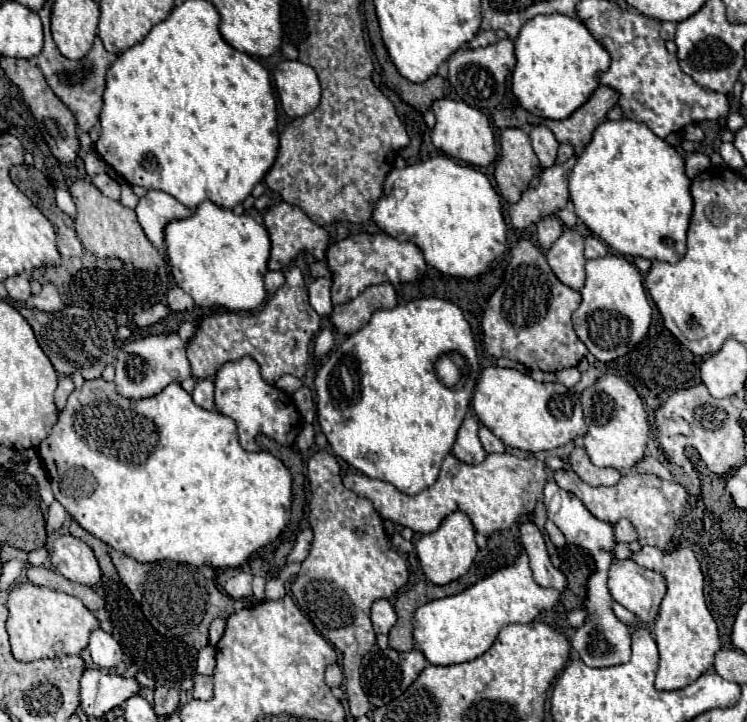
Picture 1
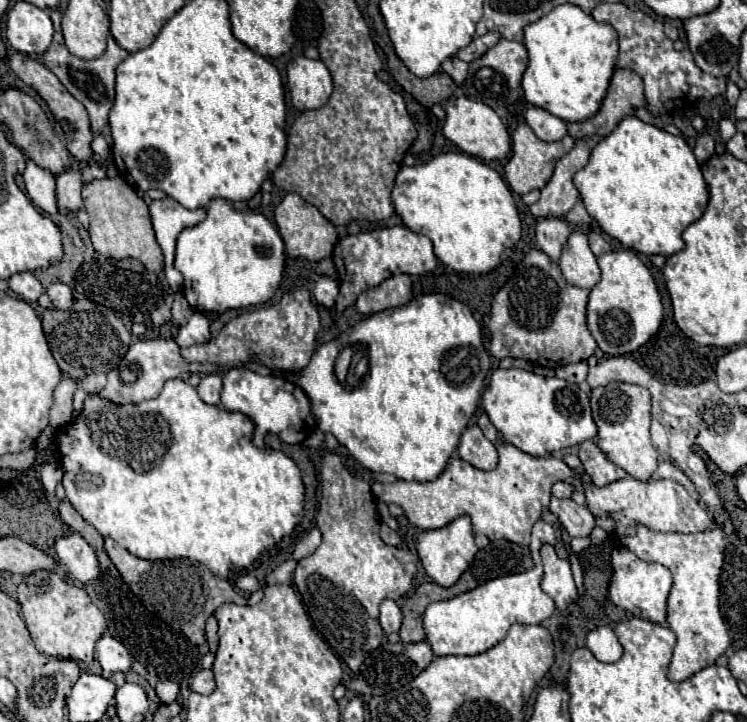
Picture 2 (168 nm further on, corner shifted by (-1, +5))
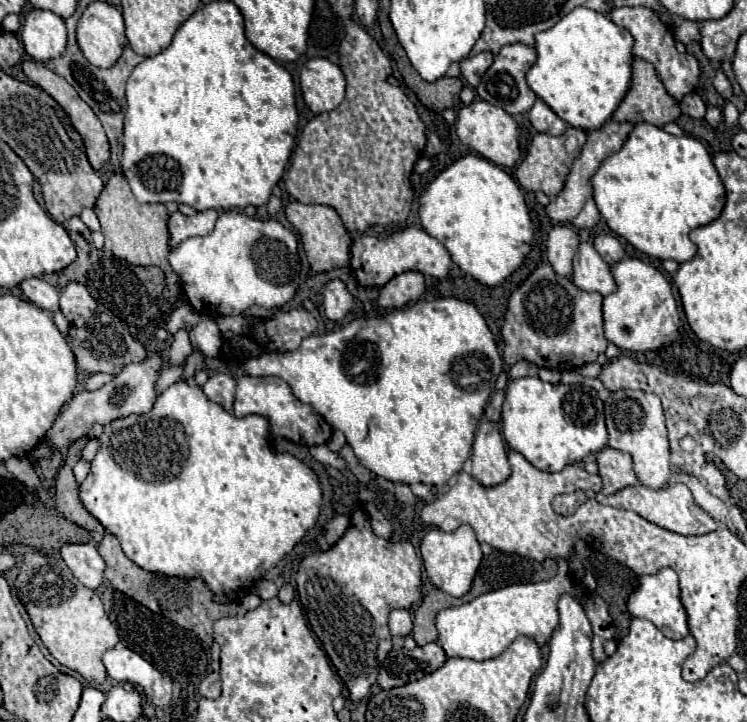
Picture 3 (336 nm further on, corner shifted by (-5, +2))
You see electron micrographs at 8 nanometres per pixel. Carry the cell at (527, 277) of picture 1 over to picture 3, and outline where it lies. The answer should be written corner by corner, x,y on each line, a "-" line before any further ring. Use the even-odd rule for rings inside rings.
550,264
538,266
508,300
508,312
502,326
506,364
516,364
520,358
550,370
574,370
588,362
596,362
608,346
602,330
602,300
598,292
584,292
568,280
560,278

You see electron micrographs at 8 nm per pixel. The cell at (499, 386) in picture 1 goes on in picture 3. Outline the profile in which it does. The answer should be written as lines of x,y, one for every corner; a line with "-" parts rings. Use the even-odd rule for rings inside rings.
516,378
508,384
502,406
502,432
510,448
520,452
532,466
544,472
560,472
566,464
580,462
588,454
596,454
608,444
606,422
602,420
602,400
598,398
596,390
584,384
552,386
540,378

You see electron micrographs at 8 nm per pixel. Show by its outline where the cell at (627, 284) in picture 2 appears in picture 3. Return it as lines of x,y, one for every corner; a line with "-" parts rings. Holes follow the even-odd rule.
624,258
614,268
618,290
604,298
604,334
622,350
646,352
656,350
664,342
670,342
678,336
680,316
678,306
672,294
672,286
666,276
654,266
638,260

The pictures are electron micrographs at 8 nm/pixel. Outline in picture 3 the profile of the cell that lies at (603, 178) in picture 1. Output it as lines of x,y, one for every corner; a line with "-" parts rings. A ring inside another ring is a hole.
648,122
634,126
622,150
602,162
592,178
592,186
598,210
610,230
626,238
636,250
652,258
676,262
688,262
696,256
696,244
688,238
690,230
714,222
726,202
724,184
714,168
712,156
708,154
706,146
692,136
672,136

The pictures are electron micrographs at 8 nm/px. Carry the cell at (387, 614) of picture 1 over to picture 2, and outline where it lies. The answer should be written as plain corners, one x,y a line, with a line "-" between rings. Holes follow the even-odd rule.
384,599
382,605
380,605
380,625
382,625
384,633
398,631
400,623
402,623
400,607
392,599

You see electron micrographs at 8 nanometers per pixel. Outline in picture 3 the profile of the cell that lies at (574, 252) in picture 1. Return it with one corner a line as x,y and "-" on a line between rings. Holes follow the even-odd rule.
588,242
580,244
578,248
578,256
574,258
572,282
584,292
600,292
602,296
608,296
616,290
616,282
610,272
610,266

